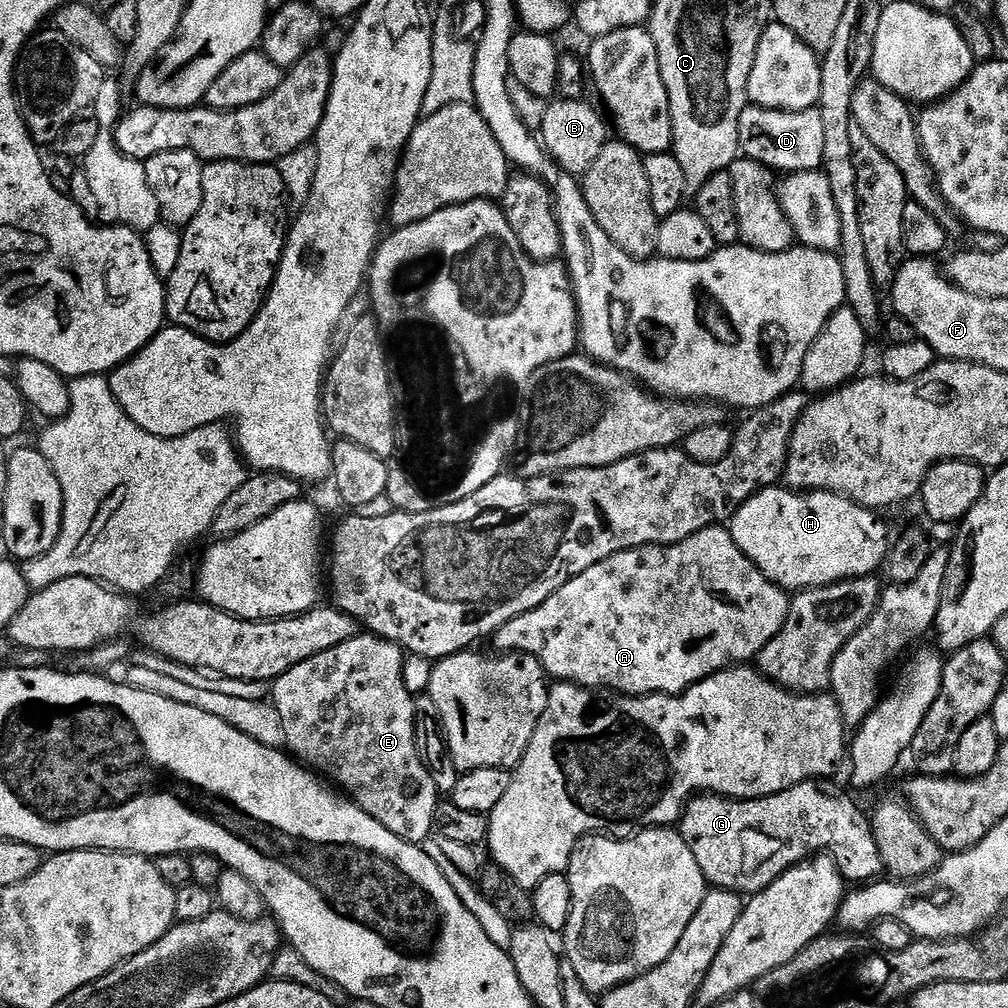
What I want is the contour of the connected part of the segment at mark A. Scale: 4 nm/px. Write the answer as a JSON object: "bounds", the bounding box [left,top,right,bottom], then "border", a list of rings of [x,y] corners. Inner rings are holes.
{"bounds":[490,526,789,696],"border":[[[713,526],[698,530],[698,534],[677,544],[647,544],[641,548],[631,548],[590,566],[590,570],[578,574],[573,580],[566,582],[566,586],[550,594],[550,598],[546,598],[542,606],[526,614],[518,614],[518,618],[501,626],[491,637],[490,643],[500,654],[525,652],[538,658],[544,671],[556,682],[577,684],[580,688],[593,690],[611,690],[621,696],[679,696],[707,676],[722,672],[725,668],[755,661],[756,655],[783,630],[789,603],[789,593],[770,582],[770,578],[766,578],[766,574],[762,574],[762,570],[758,570],[758,566],[754,566],[754,562],[750,562],[750,558],[746,558],[742,550],[738,550],[738,542],[734,542],[731,531],[724,526]]]}

